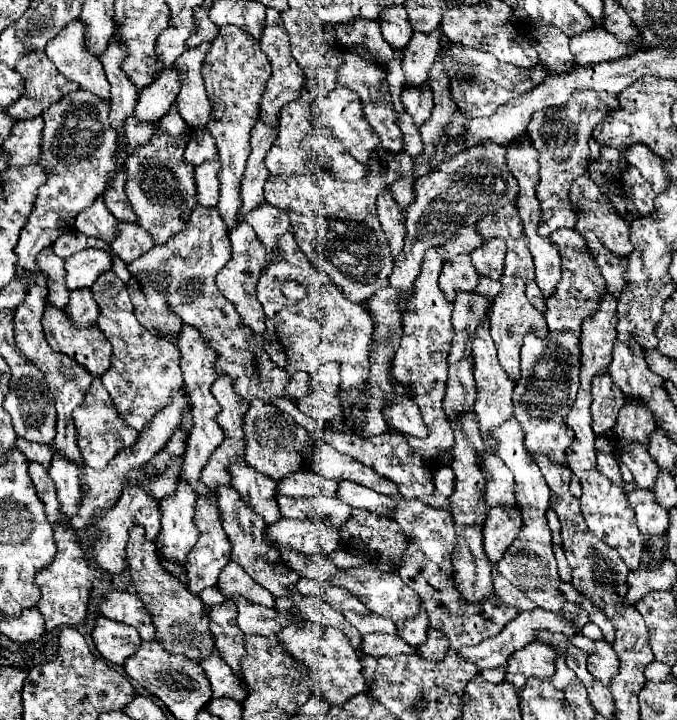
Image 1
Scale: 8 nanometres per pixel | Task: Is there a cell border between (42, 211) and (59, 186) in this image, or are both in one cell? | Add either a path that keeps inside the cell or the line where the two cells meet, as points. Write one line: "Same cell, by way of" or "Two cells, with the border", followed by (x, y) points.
Same cell, by way of (45, 192)

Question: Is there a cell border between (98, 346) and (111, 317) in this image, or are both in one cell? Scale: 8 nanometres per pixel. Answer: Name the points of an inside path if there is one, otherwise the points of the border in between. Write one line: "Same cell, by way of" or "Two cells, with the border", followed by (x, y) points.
Two cells, with the border (96, 323), (98, 329), (102, 330), (102, 333), (105, 334), (112, 346), (112, 366), (108, 372), (105, 372), (100, 377)

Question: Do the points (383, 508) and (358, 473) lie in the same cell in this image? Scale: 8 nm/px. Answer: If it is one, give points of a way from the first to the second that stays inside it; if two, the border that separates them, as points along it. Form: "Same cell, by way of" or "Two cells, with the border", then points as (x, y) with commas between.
Two cells, with the border (338, 481), (356, 482), (358, 485), (366, 486), (367, 488), (370, 488), (371, 490), (378, 492), (379, 494), (388, 496)

